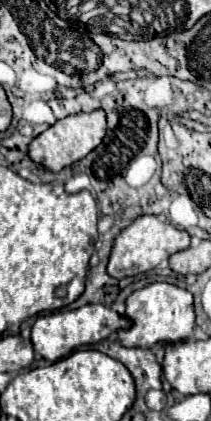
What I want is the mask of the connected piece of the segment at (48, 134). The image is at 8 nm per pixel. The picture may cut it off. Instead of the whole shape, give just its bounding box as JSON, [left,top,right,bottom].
[28,109,106,171]

